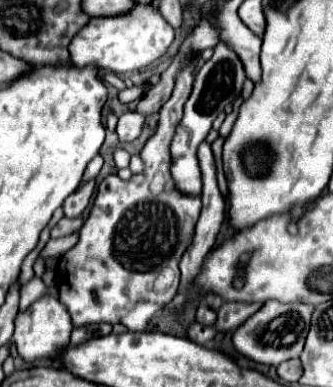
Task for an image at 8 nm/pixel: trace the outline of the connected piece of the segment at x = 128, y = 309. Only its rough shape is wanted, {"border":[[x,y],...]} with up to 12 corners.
{"border":[[189,61],[141,151],[57,265],[75,327],[145,331],[179,287],[201,195],[169,143]]}

